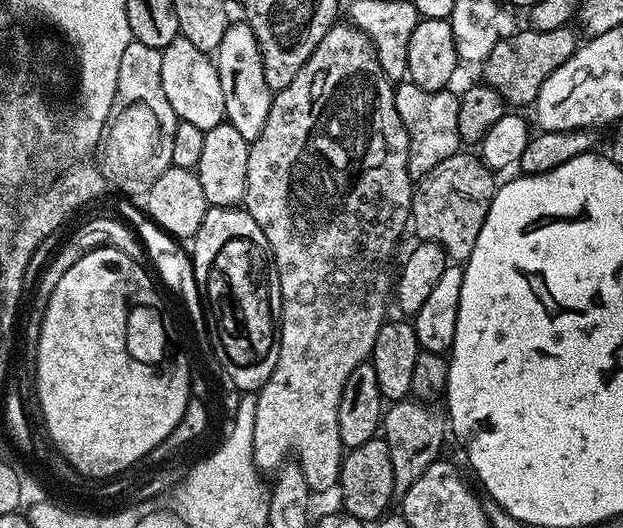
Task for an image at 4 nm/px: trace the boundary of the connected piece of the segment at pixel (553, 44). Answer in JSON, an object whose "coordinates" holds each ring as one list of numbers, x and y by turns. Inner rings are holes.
{"coordinates":[[571,25,553,30,523,29,516,35,513,33,507,40,494,44,494,48,482,63,483,81,498,91,505,103,512,105,513,102,516,105,513,107,516,108,531,107,535,103,546,76,550,76,550,72,562,68,562,64,566,64,566,60,570,60,570,56,576,51,578,45,578,39,576,39]]}

